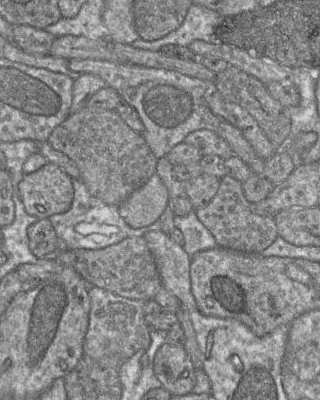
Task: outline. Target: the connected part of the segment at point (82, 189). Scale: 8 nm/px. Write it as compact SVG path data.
M72 179L72 184L74 197L70 209L48 217L61 241L61 247L65 249L102 249L128 237L145 236L162 227L158 220L146 227L133 228L120 216L117 206L108 205L92 196L81 179Z

